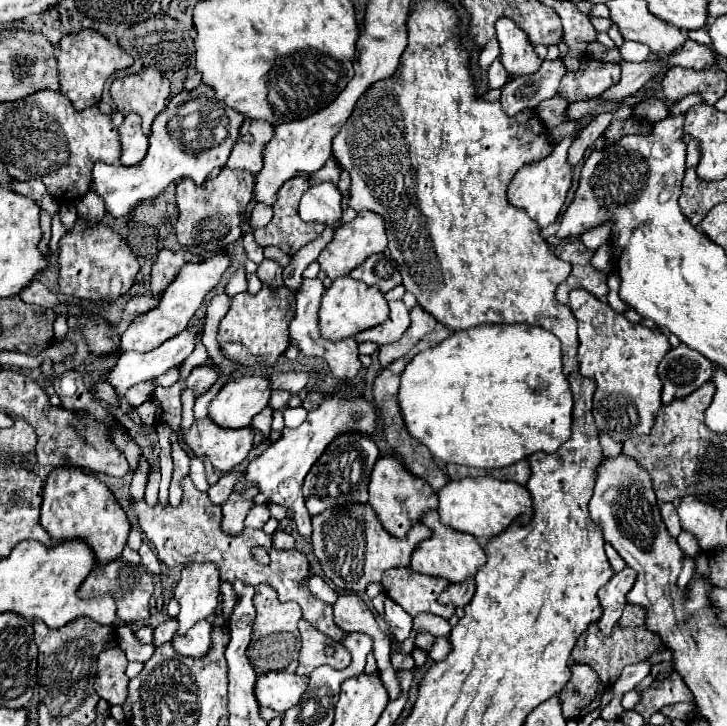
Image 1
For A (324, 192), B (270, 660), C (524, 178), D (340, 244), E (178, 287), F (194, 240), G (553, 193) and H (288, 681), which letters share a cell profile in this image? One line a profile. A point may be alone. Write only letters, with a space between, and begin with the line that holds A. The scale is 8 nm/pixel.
A
B
C G
D
E
F
H

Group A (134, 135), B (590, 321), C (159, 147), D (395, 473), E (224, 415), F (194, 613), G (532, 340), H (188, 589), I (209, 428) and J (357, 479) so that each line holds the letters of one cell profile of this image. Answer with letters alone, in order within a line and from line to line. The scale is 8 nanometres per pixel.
A
B
C
D
E
F H
G
I
J

